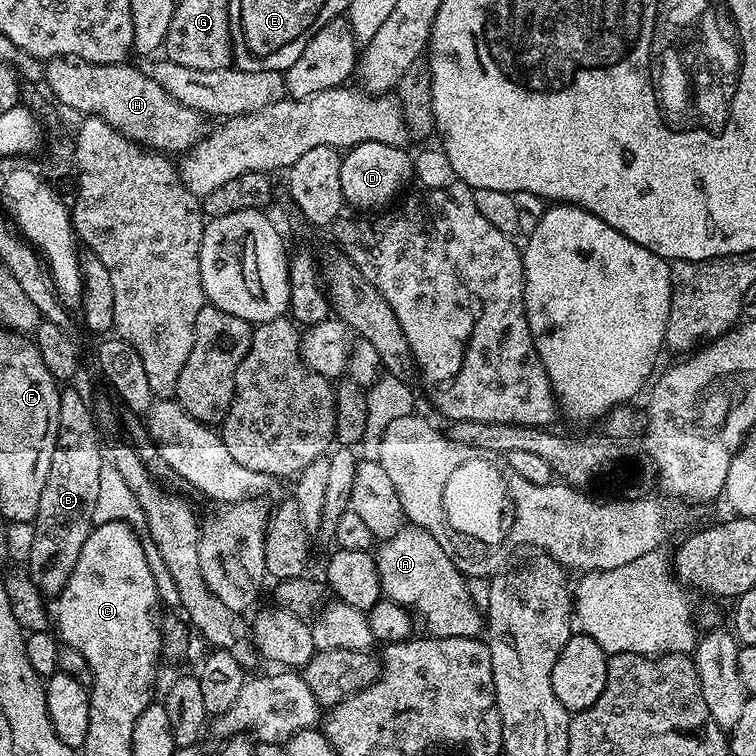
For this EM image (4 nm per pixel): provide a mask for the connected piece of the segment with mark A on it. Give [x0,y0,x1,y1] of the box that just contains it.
[375,526,482,636]

